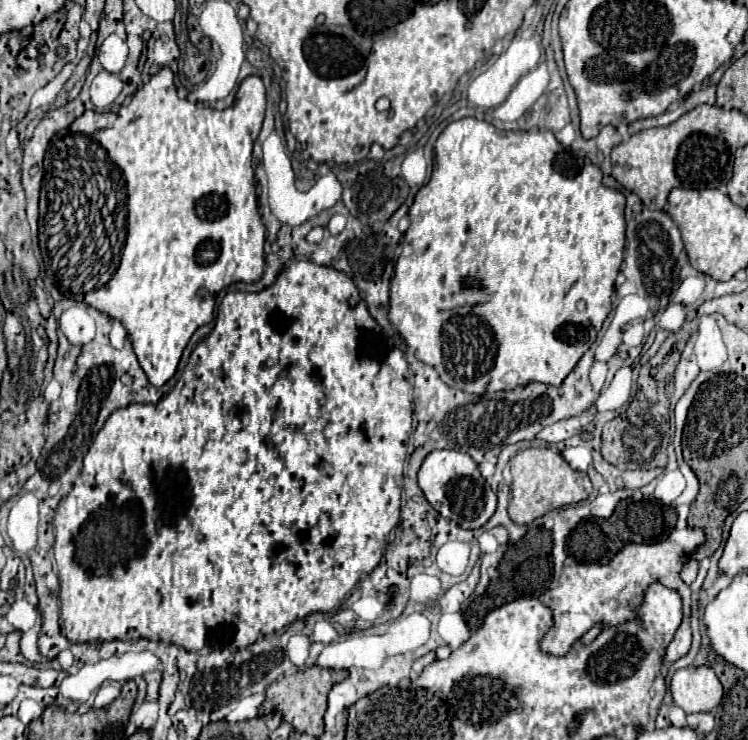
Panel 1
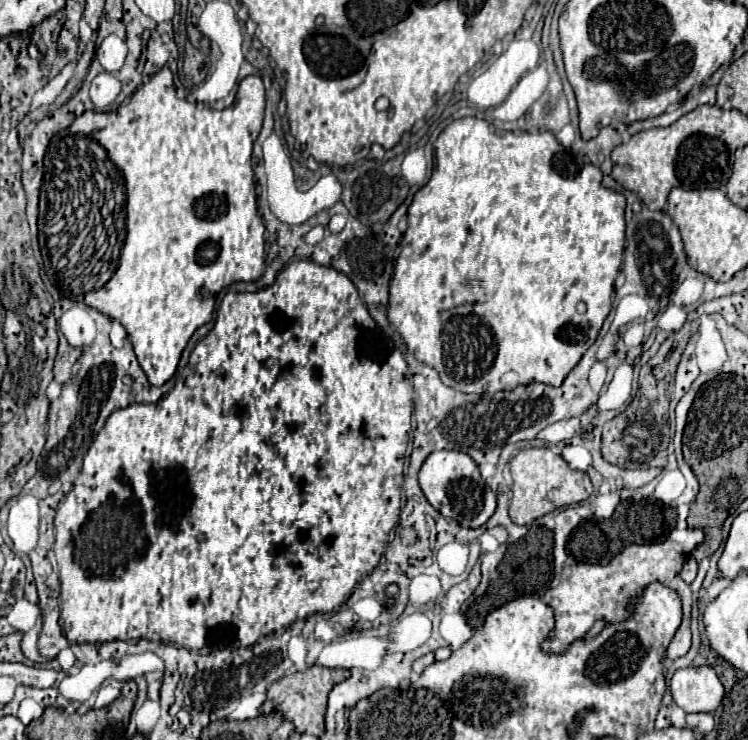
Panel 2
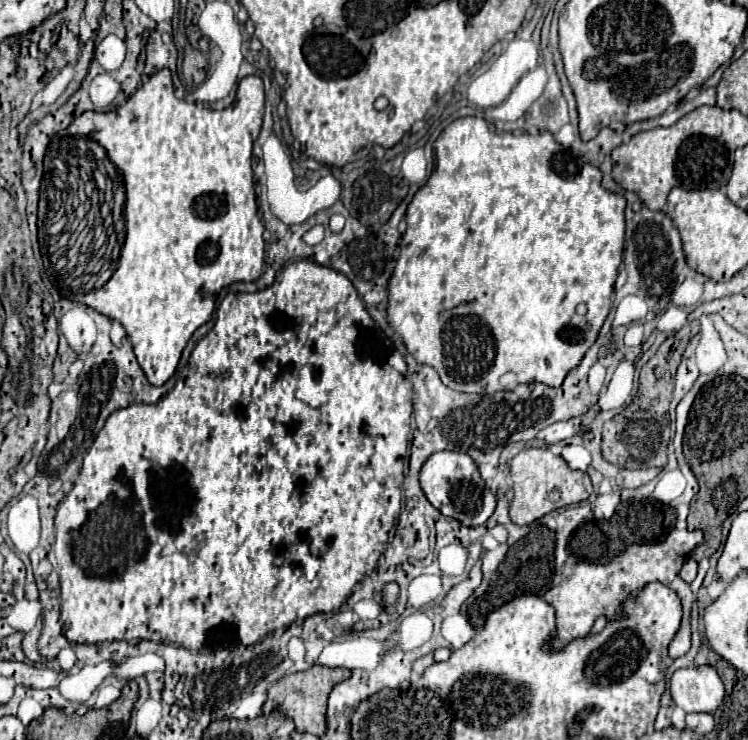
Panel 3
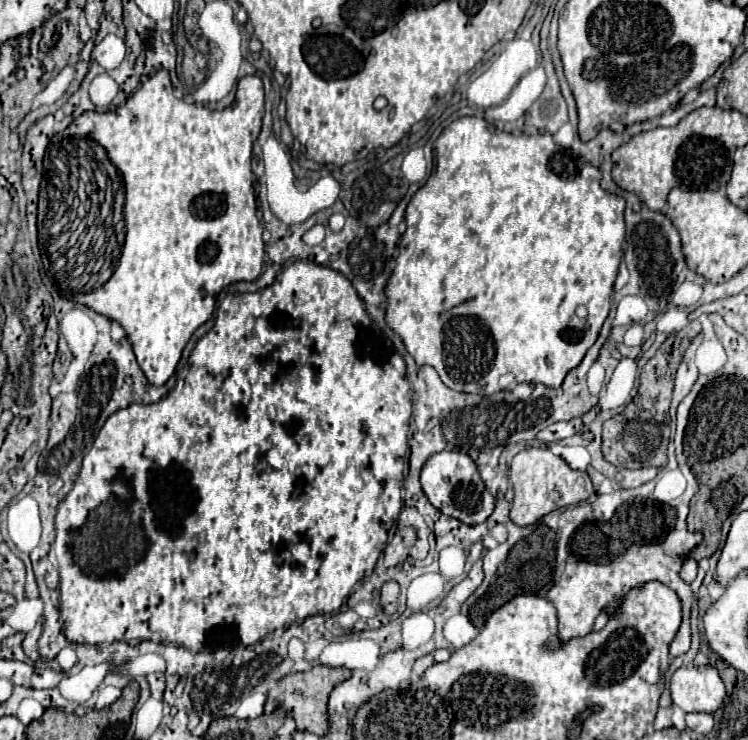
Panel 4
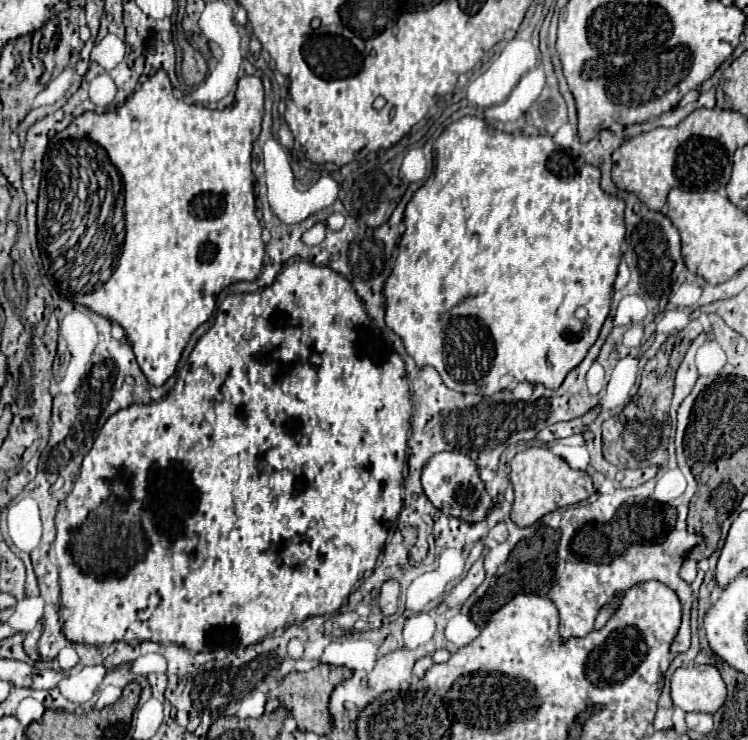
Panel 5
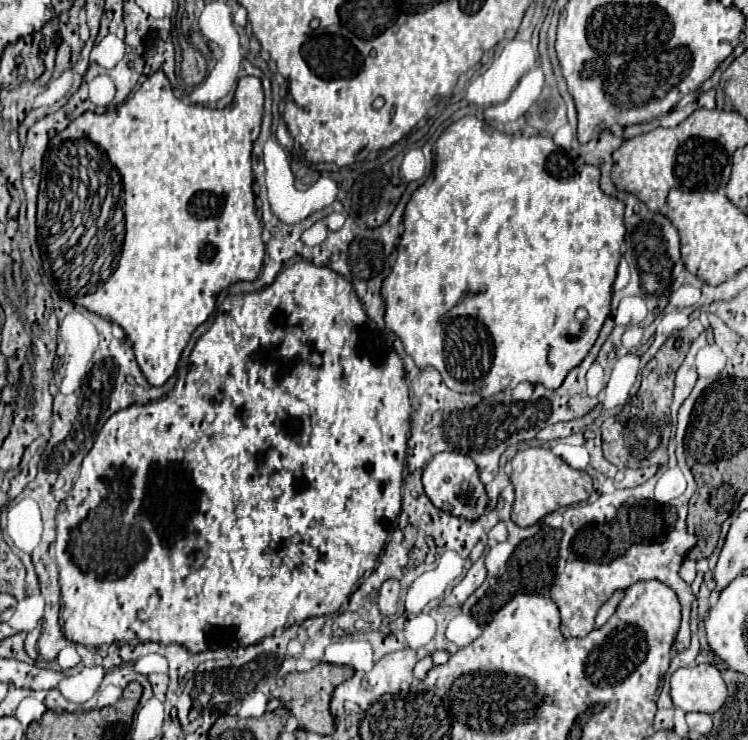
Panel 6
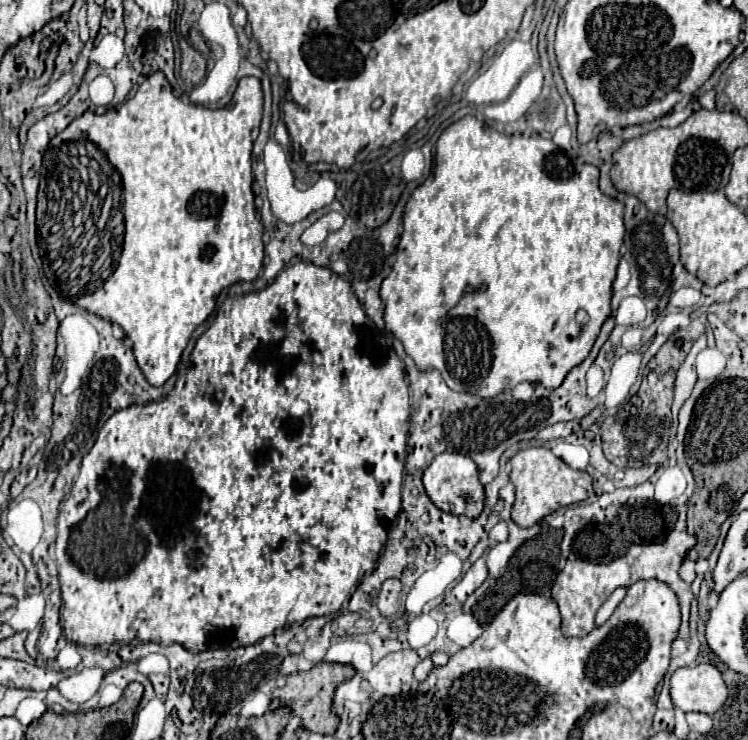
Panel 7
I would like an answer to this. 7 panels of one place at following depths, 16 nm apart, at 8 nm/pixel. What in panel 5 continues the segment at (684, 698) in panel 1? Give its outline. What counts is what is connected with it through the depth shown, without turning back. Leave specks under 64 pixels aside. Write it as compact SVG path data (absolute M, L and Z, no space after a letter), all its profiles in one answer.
M710 664L678 668L672 678L672 702L684 712L714 714L726 700L726 686Z

